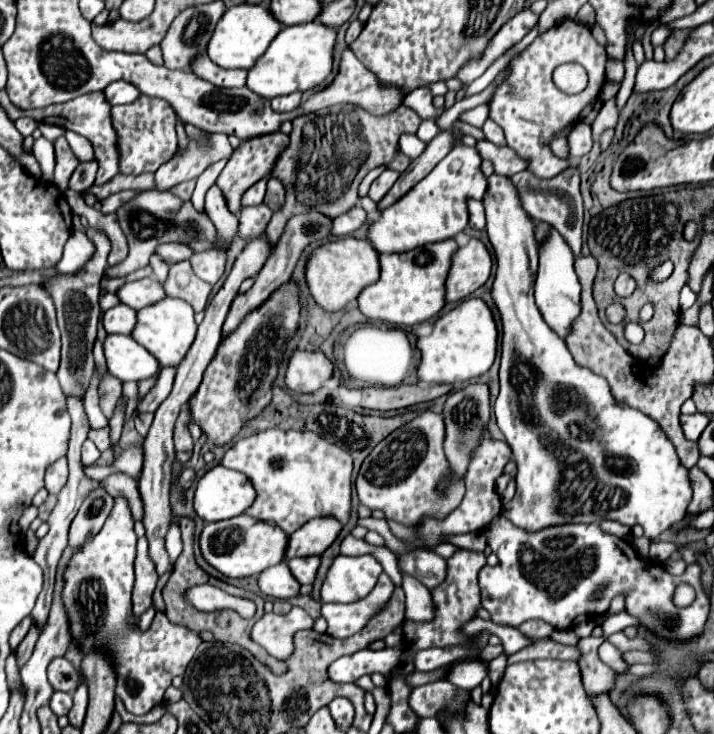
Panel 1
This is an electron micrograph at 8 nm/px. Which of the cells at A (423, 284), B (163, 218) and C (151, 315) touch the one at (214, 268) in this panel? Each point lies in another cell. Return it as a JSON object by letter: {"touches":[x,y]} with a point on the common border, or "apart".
{"A":"apart","B":{"touches":[206,250]},"C":"apart"}

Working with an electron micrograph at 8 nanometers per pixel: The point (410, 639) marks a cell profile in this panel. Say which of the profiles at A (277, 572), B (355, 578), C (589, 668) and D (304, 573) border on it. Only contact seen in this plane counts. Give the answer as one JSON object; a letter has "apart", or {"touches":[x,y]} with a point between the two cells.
{"A":"apart","B":"apart","C":"apart","D":"apart"}

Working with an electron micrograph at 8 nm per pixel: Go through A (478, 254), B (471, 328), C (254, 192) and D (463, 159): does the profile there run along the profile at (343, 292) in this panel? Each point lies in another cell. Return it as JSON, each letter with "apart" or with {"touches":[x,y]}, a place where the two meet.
{"A":"apart","B":"apart","C":"apart","D":{"touches":[372,247]}}

